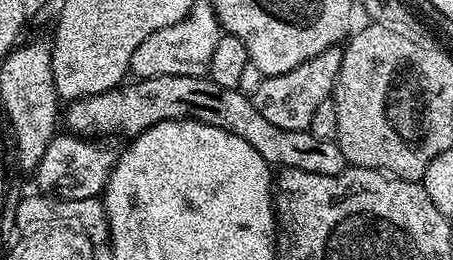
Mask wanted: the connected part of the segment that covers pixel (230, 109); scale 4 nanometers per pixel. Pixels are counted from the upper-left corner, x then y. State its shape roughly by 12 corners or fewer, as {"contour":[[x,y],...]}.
{"contour":[[207,75],[137,79],[71,101],[69,129],[134,137],[163,120],[238,134],[270,166],[337,176],[335,140],[282,130]]}

